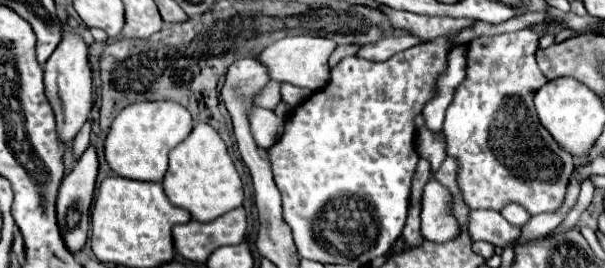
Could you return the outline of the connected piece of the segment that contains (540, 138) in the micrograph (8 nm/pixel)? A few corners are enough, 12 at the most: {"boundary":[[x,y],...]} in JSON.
{"boundary":[[529,29],[479,37],[445,115],[469,209],[555,213],[575,169],[539,123]]}

